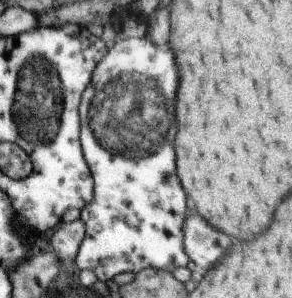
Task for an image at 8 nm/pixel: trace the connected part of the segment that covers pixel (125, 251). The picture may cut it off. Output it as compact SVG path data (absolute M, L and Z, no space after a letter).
M130 38L127 40L115 41L113 48L109 49L105 58L97 65L93 71L92 83L82 94L79 114L80 114L80 143L84 159L87 161L90 173L94 180L93 200L81 210L80 219L85 223L86 235L81 243L77 258L75 259L78 271L87 270L93 272L100 281L107 282L113 280L116 275L121 273L133 272L137 275L142 270L153 267L155 270L174 271L178 267L186 267L189 257L185 254L183 223L187 215L187 197L185 191L177 179L175 173L175 151L173 151L173 133L175 133L175 95L177 95L177 85L179 85L179 75L177 67L173 61L173 53L165 47L157 46L146 38Z

